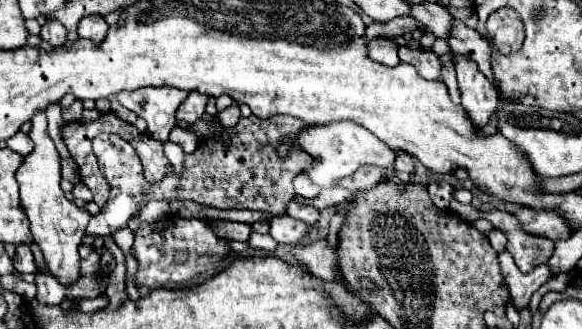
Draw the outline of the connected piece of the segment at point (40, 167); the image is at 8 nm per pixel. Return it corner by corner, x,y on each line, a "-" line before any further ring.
38,112
32,118
32,132
30,138
34,140
34,150
24,158
22,166
16,172
16,180
20,184
20,200
24,212
30,220
30,230
34,242
40,246
48,272
64,286
74,284
80,278
80,256
78,246
84,236
84,228
88,226
90,214
68,202
64,192
60,190
60,154
46,132
46,114

